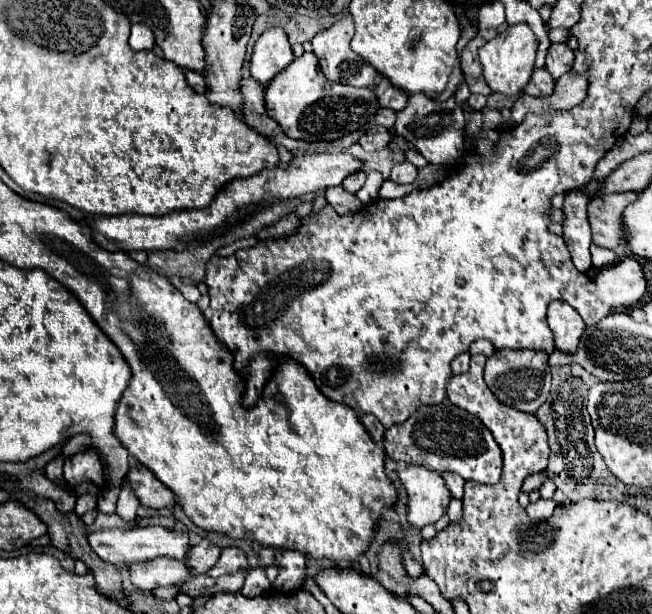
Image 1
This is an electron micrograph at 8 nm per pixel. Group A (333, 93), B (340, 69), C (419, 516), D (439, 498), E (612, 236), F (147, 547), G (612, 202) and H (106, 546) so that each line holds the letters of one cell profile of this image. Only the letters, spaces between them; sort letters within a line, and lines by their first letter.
A
B
C D
E G
F H

